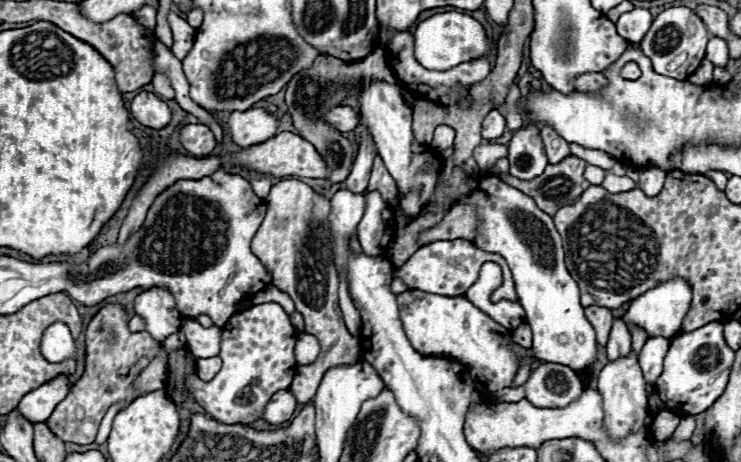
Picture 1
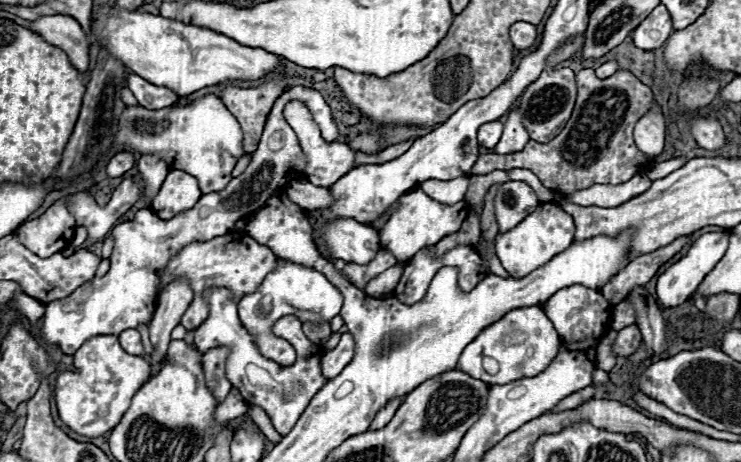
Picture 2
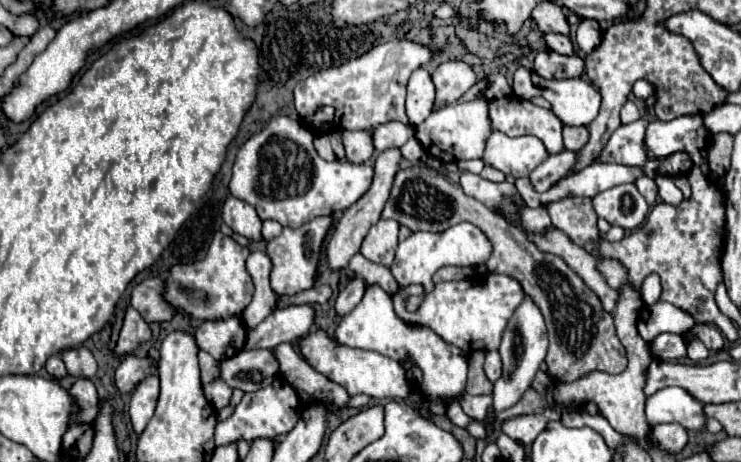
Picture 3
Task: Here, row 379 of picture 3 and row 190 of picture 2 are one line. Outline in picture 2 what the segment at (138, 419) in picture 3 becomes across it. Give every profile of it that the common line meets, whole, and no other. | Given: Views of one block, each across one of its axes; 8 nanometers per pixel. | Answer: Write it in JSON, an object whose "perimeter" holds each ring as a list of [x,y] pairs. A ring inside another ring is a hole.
{"perimeter":[[[148,154],[148,156],[140,156],[138,170],[144,180],[144,198],[152,200],[158,194],[164,178],[168,174],[168,164],[164,164],[164,160],[160,160],[160,156]]]}

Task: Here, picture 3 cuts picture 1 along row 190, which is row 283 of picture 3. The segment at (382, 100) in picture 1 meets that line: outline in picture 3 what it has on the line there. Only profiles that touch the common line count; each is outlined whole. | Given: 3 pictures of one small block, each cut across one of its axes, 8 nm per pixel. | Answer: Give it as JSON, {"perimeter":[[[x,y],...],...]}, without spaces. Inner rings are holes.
{"perimeter":[[[458,222],[444,232],[412,232],[404,242],[398,244],[396,258],[392,264],[392,276],[400,286],[422,284],[426,290],[434,288],[432,276],[442,266],[480,266],[486,264],[492,254],[492,244],[488,236],[472,222]]]}

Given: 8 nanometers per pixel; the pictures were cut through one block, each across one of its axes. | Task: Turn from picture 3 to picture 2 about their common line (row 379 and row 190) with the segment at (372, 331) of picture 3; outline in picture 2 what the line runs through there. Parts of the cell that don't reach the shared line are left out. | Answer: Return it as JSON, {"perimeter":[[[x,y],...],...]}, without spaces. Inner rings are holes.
{"perimeter":[[[460,176],[460,180],[424,180],[424,184],[420,184],[420,188],[436,202],[440,204],[456,204],[460,200],[464,200],[466,196],[466,188],[468,188],[468,178]]]}

